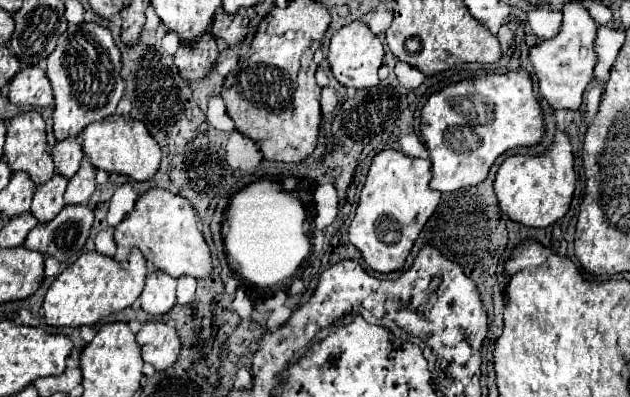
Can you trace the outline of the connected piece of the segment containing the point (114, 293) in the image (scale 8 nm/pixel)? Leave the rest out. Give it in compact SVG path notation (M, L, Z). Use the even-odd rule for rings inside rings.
M133 249L129 261L123 263L117 263L115 259L105 257L97 251L83 253L51 283L43 301L45 323L49 327L97 325L107 315L123 311L135 303L135 299L141 295L145 287L145 275L147 275L145 257L139 249Z

